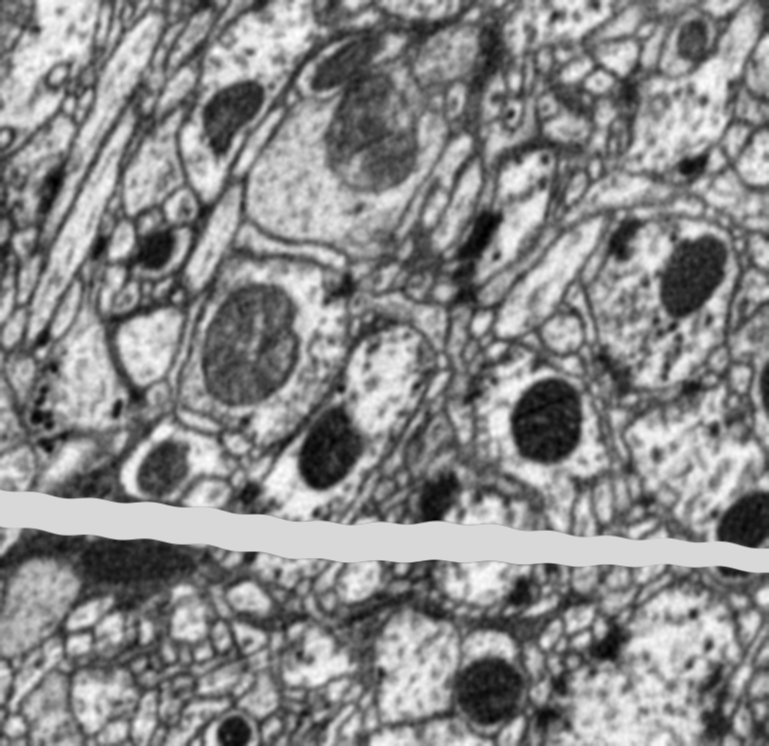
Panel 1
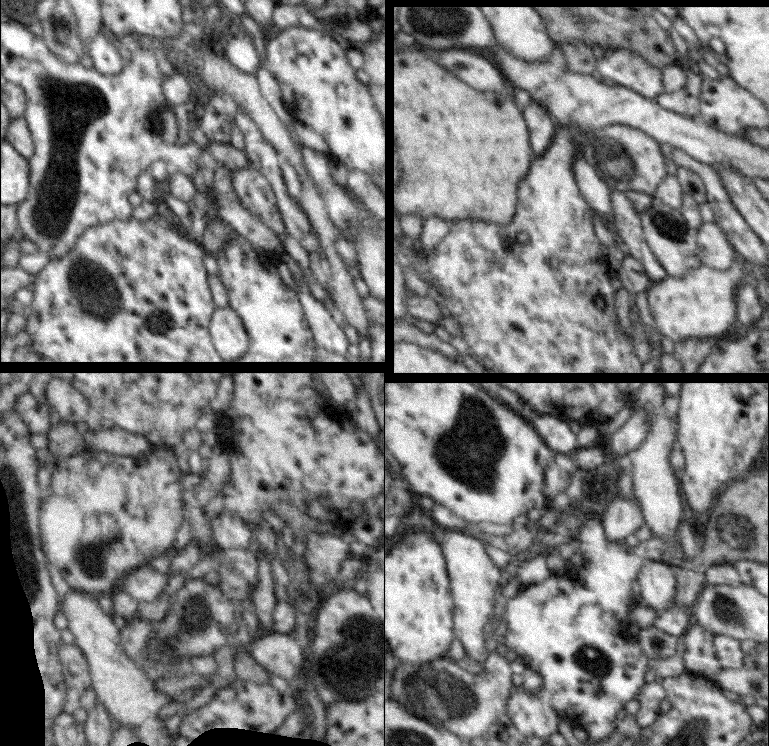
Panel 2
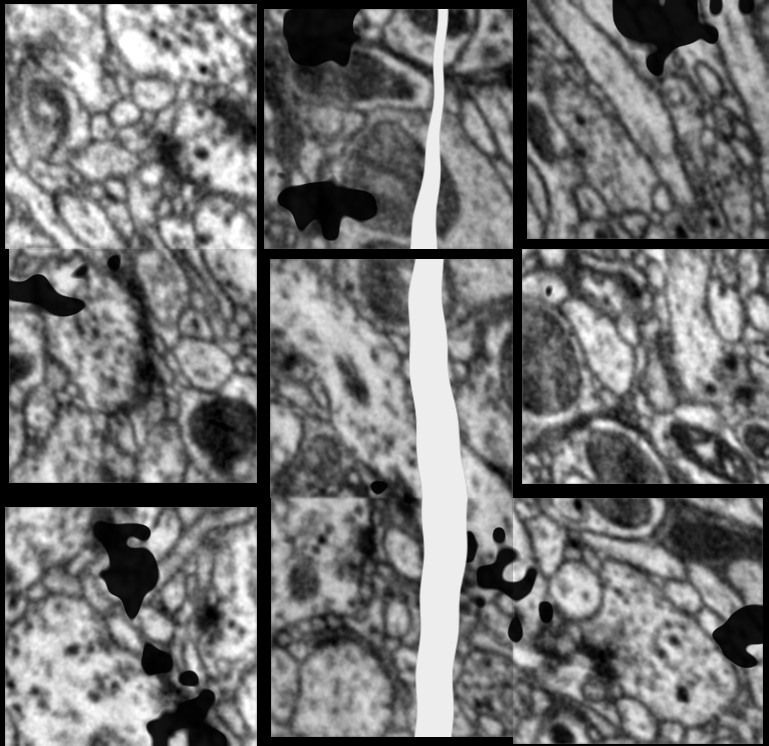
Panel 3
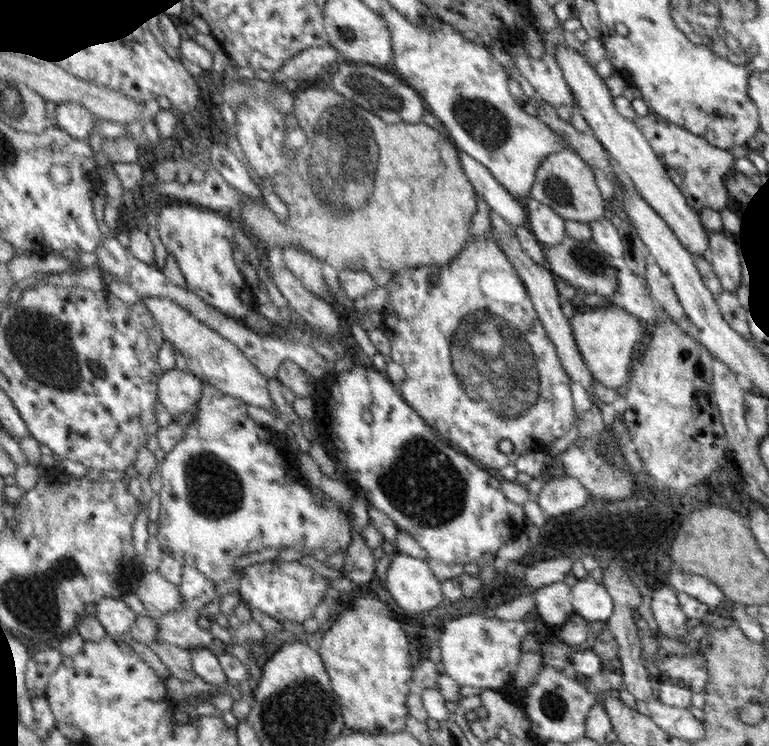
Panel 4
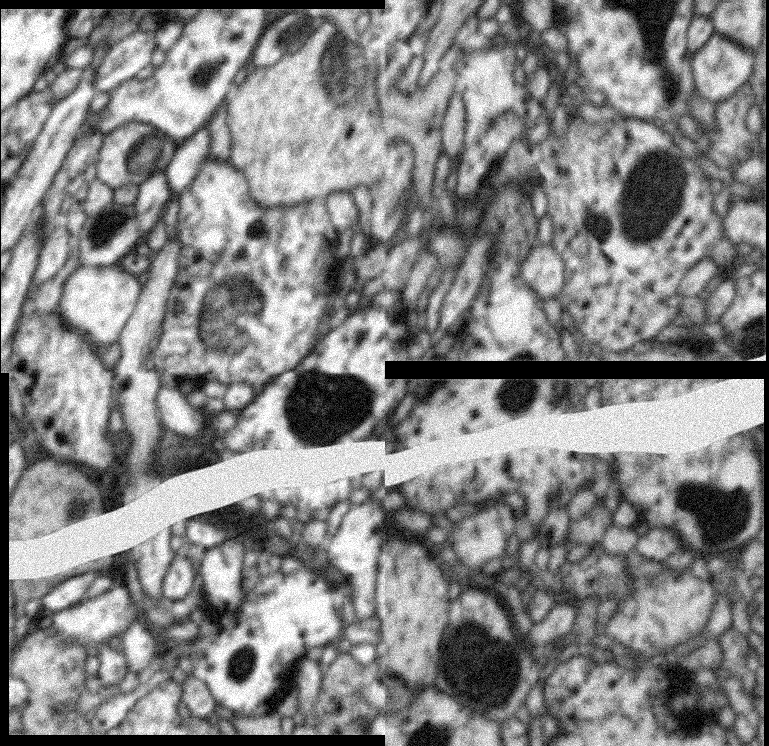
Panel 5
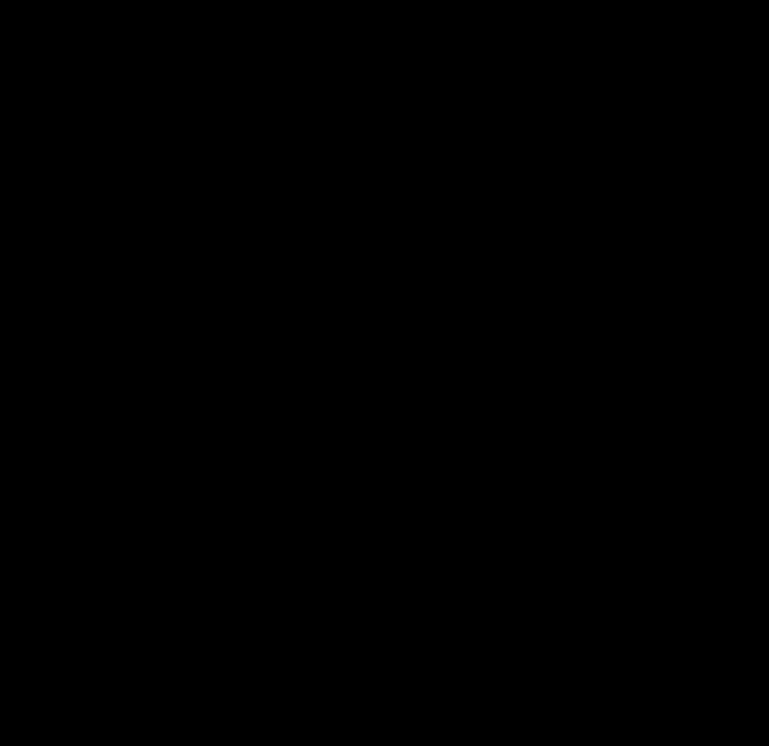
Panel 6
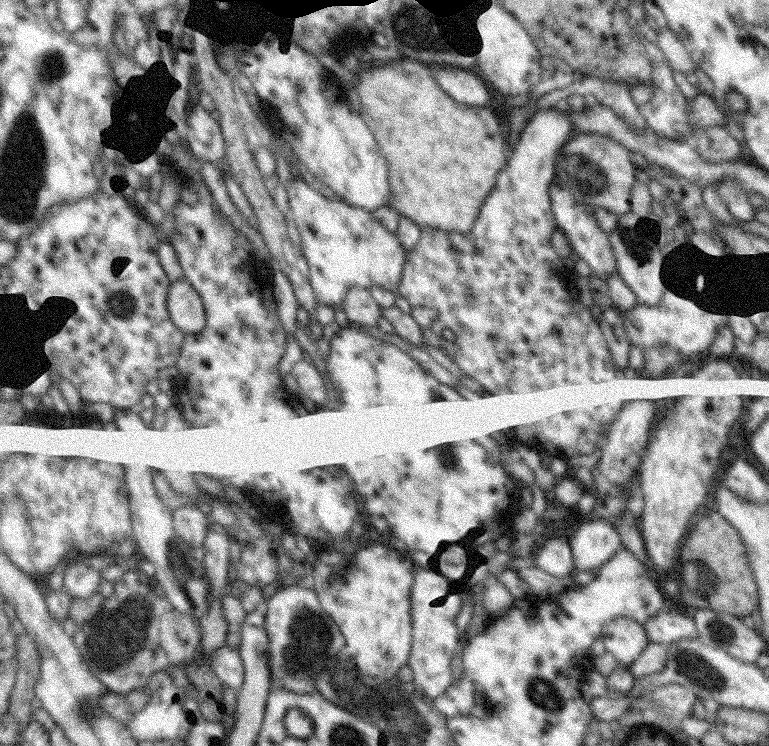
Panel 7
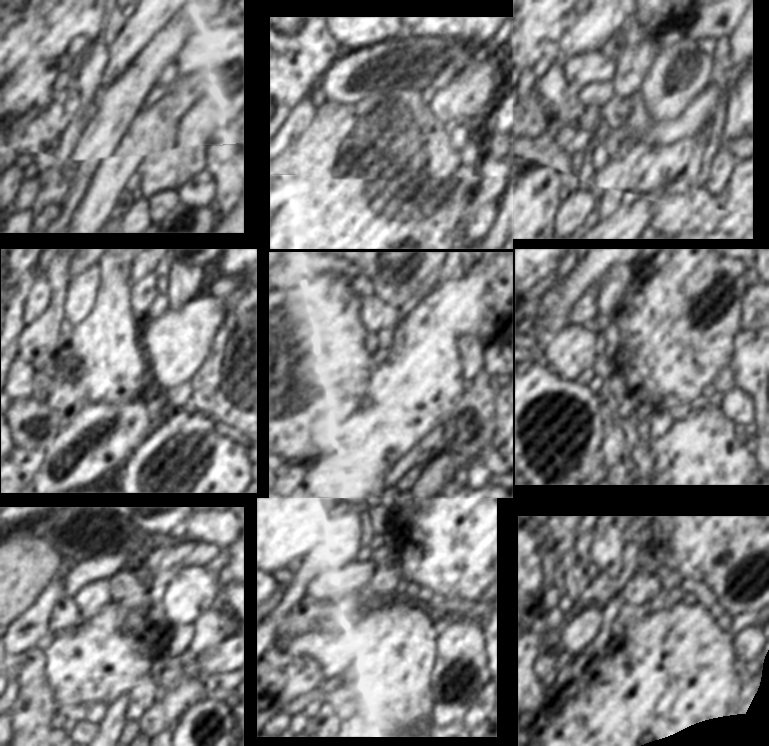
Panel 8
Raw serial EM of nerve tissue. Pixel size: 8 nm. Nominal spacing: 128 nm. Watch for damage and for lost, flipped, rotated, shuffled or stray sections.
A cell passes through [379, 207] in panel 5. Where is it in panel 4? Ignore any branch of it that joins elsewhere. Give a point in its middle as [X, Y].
[303, 266]

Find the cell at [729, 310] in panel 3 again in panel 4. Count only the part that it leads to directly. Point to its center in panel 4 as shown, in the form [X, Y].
[660, 290]

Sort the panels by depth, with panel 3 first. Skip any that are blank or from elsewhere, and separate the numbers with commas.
3, 8, 1, 4, 5, 2, 7

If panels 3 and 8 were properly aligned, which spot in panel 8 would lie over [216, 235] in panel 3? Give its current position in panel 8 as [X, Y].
[533, 212]

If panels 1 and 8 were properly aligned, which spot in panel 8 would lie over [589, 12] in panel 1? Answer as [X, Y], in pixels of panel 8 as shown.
[583, 22]

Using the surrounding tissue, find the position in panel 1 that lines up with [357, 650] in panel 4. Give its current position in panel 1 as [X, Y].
[424, 631]

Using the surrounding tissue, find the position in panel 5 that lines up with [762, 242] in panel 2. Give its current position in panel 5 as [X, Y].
[10, 247]

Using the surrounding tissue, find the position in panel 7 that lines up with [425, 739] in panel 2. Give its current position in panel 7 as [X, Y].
[368, 733]

